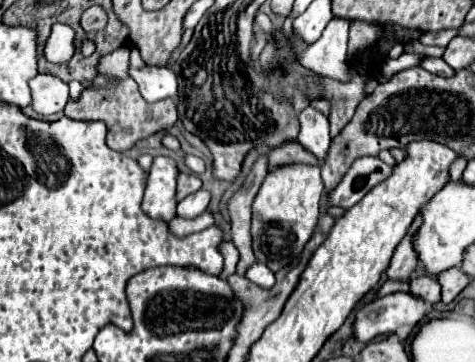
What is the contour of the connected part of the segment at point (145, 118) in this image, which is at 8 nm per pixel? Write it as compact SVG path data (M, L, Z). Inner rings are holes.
M123 45L105 57L101 57L101 63L97 65L99 75L115 77L117 82L113 83L111 87L87 87L87 89L83 89L81 97L69 99L69 103L63 111L69 119L103 121L107 125L105 143L113 151L127 151L139 139L145 139L145 137L149 137L149 135L153 135L165 127L171 127L177 121L177 107L175 107L173 99L161 99L161 101L149 105L141 97L137 83L128 73L130 63L128 63L127 55L130 55L130 50L125 47Z

